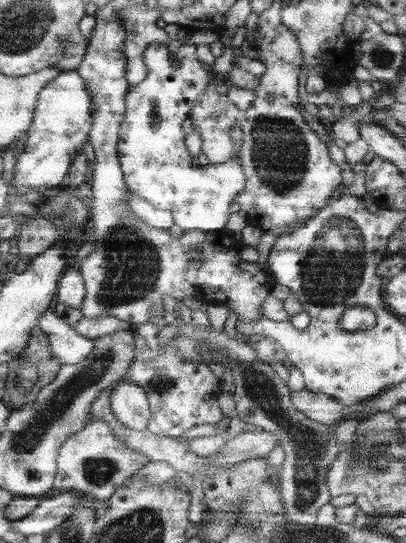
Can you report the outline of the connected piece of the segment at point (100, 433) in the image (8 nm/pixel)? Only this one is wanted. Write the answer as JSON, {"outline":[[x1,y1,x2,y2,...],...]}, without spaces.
{"outline":[[93,421,81,432,71,435,59,455,60,472,56,492,73,492,90,496,97,502,111,500,150,458,129,448,105,421]]}

